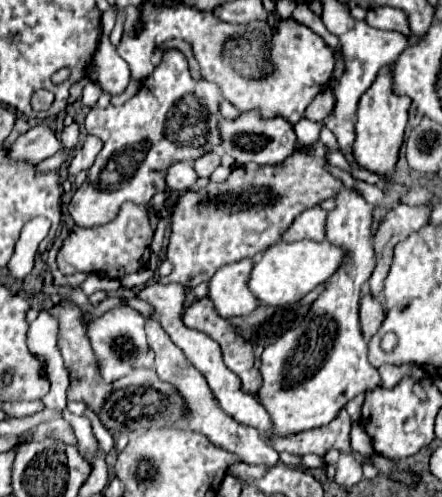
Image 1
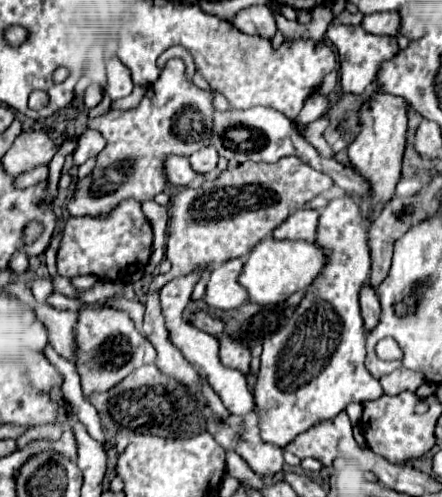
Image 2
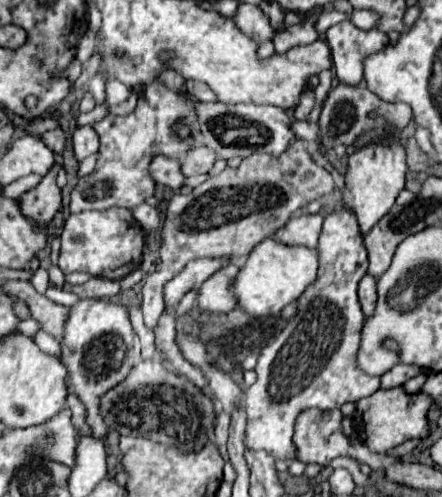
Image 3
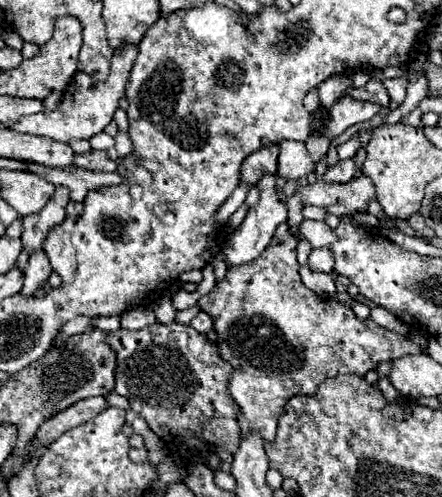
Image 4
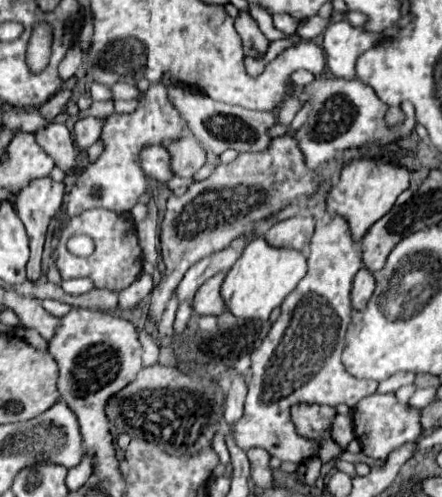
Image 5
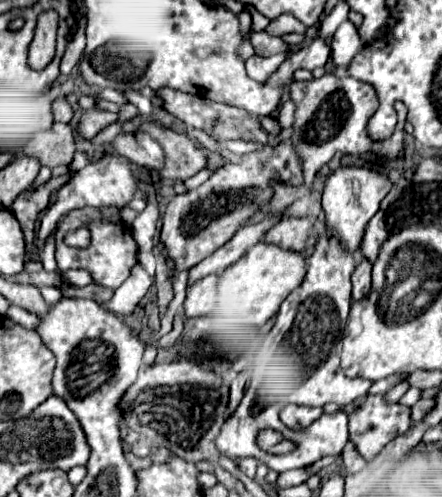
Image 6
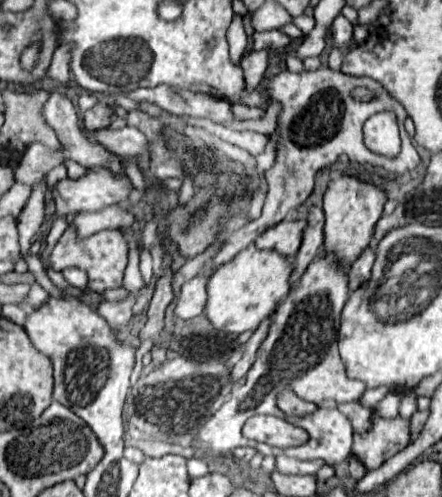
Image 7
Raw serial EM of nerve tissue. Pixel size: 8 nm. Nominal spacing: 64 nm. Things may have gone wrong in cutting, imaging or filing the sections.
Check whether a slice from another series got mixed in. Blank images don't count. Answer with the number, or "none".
4

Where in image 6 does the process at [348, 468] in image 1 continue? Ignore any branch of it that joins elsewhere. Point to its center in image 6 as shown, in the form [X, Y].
[331, 494]

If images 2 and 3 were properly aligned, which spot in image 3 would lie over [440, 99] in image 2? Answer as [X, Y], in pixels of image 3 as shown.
[437, 102]

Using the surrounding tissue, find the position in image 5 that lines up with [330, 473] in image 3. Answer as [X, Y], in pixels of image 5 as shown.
[333, 472]

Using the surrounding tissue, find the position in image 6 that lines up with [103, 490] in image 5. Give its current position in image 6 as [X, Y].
[107, 487]

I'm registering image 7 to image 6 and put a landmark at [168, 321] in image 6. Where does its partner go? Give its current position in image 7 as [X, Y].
[165, 321]

